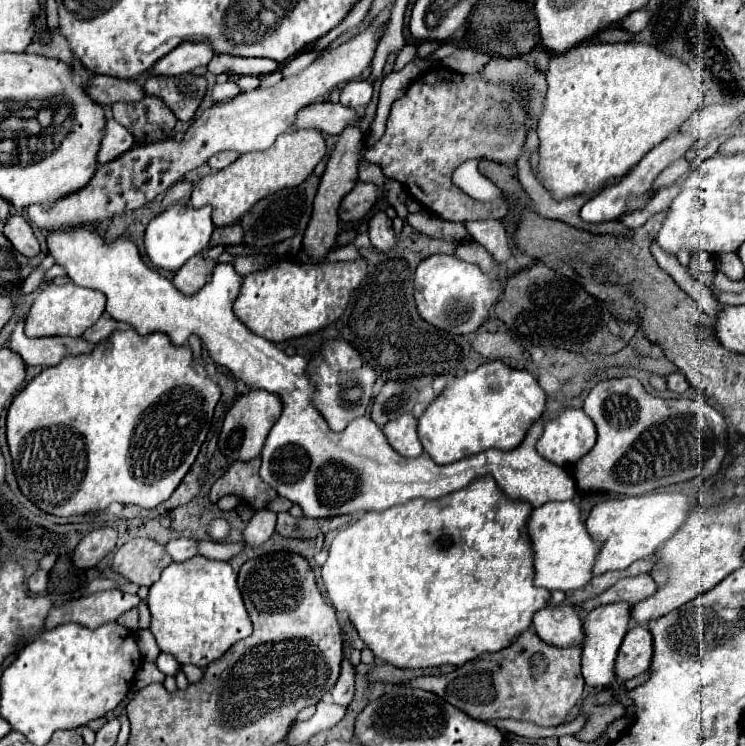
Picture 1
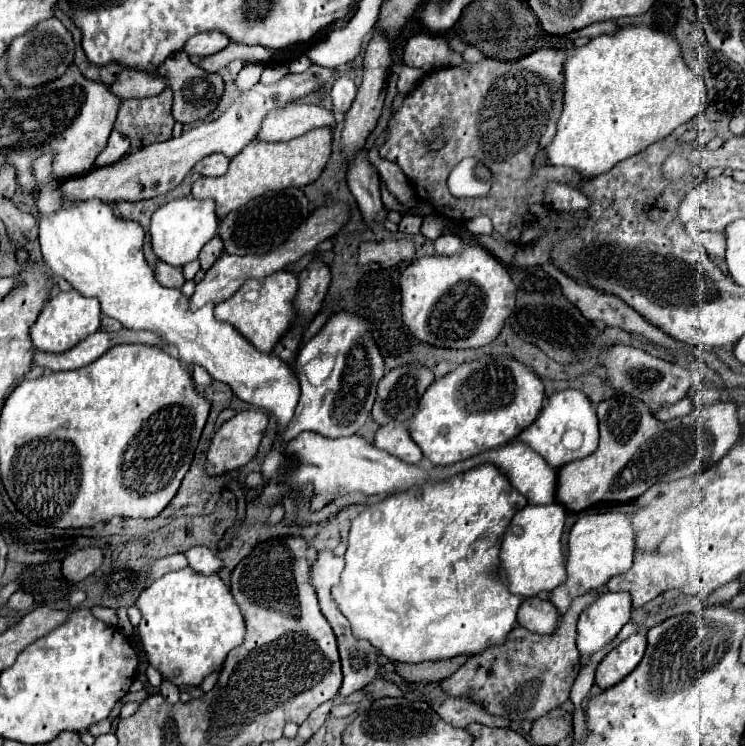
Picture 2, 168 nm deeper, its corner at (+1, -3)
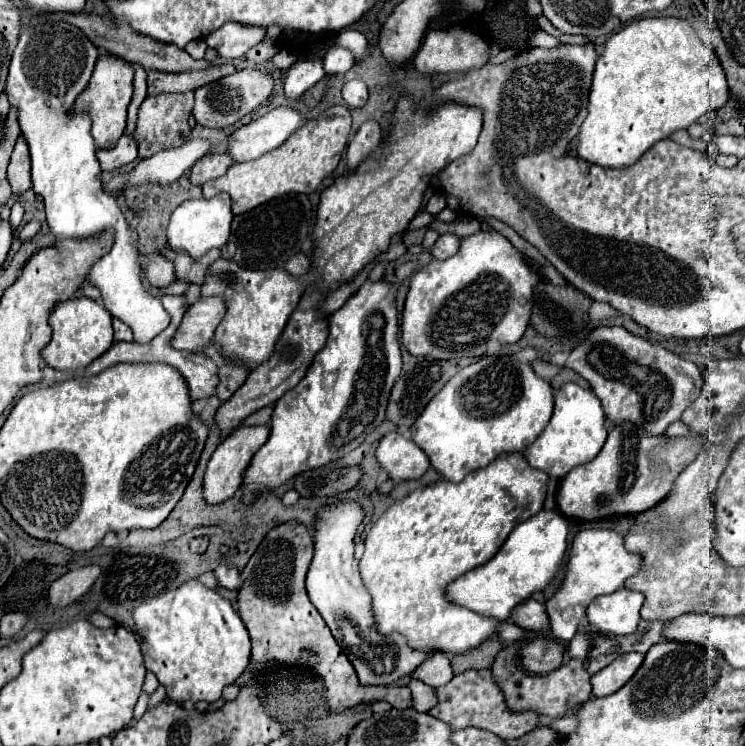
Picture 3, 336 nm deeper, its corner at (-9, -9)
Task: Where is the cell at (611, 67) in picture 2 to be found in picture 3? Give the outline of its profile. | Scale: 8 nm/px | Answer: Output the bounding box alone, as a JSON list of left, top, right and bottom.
[576,17,728,169]

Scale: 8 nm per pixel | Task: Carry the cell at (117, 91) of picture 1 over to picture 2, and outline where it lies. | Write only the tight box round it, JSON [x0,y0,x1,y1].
[112,69,166,99]

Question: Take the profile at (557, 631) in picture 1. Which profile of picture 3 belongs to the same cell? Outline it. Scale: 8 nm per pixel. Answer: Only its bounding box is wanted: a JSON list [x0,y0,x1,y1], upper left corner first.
[510,599,550,633]

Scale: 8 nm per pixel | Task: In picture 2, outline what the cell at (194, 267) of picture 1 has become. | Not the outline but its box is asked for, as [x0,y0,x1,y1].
[154,261,184,289]

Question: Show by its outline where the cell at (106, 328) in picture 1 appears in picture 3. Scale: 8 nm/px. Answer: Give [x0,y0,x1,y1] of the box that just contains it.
[114,319,132,341]

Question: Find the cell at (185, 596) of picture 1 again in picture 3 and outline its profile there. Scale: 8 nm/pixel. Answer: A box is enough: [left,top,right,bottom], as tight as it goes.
[134,579,250,701]

